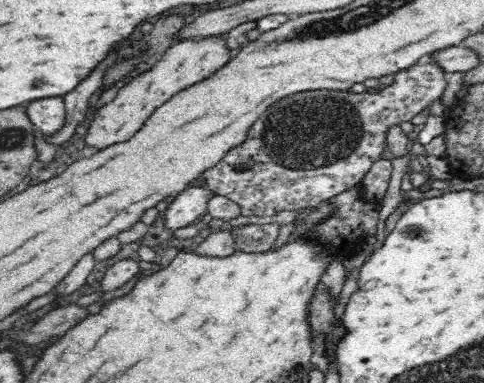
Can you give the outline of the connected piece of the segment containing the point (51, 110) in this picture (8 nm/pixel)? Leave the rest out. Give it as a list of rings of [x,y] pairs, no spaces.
[[[44,98],[28,106],[28,117],[43,134],[56,134],[66,121],[63,98]]]

